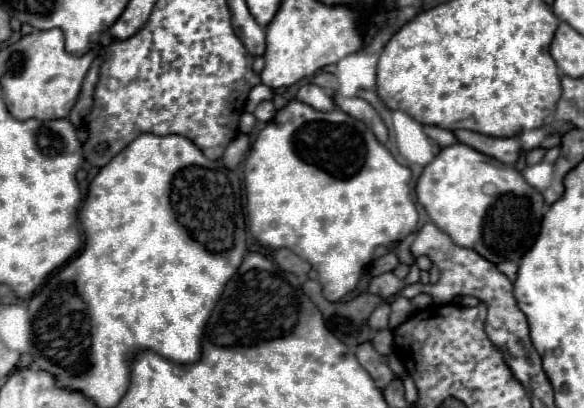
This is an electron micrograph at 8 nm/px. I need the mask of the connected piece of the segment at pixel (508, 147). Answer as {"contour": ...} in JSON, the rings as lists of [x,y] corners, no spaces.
{"contour":[[[455,130],[453,134],[457,136],[459,142],[463,142],[499,162],[515,164],[517,156],[519,156],[519,144],[513,138],[493,138],[493,136],[485,136],[485,134],[471,132],[471,130]]]}

